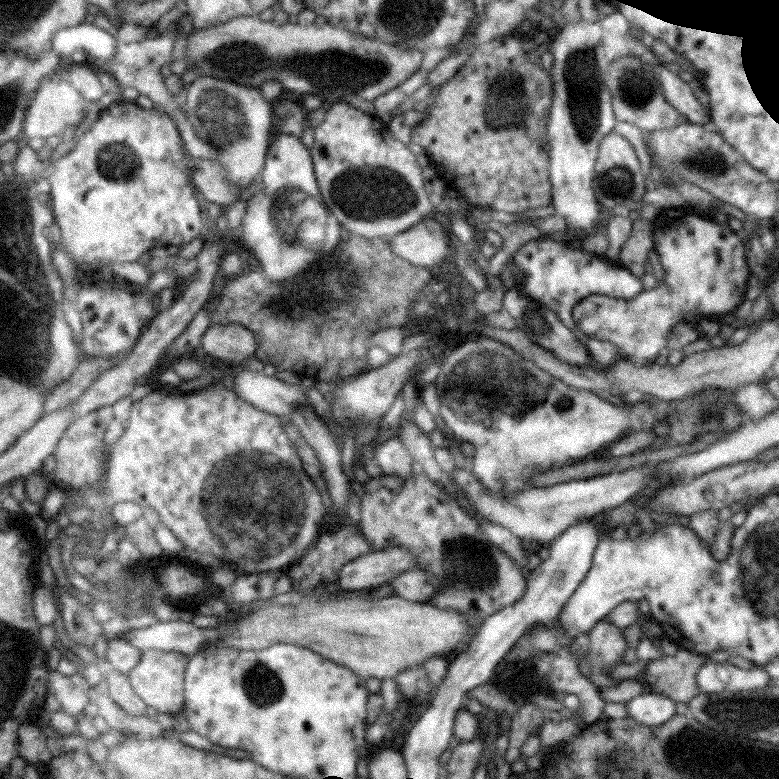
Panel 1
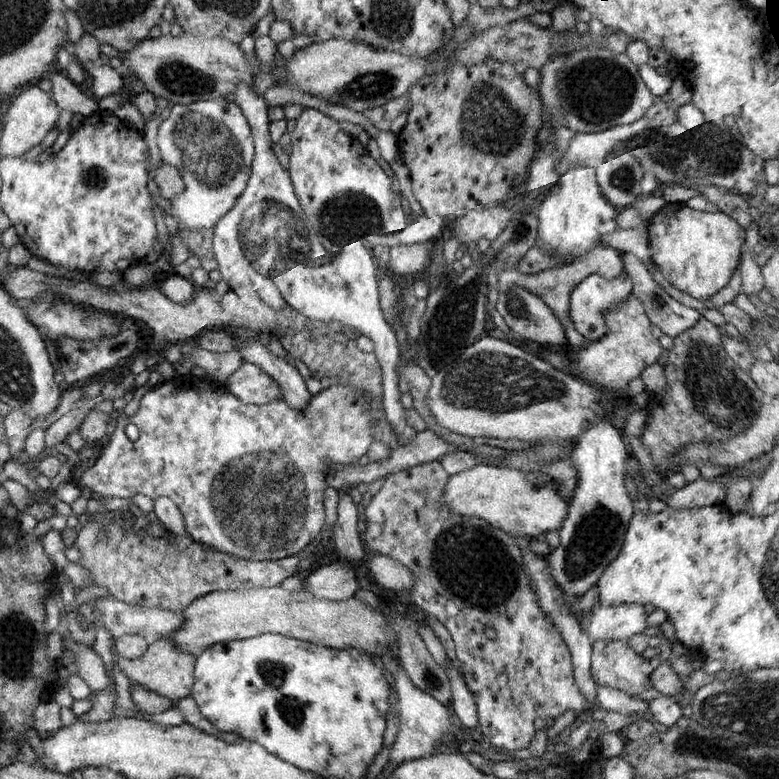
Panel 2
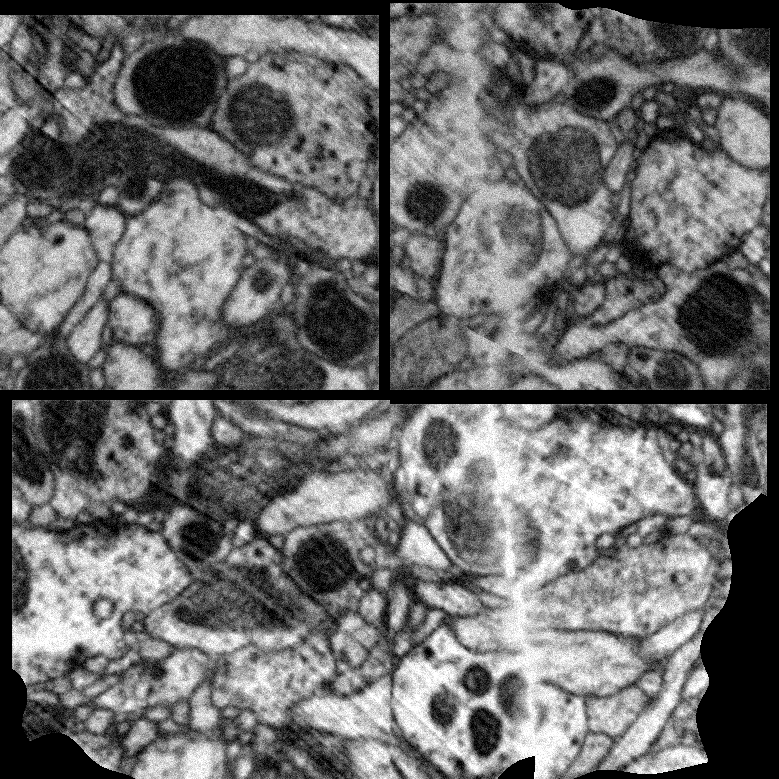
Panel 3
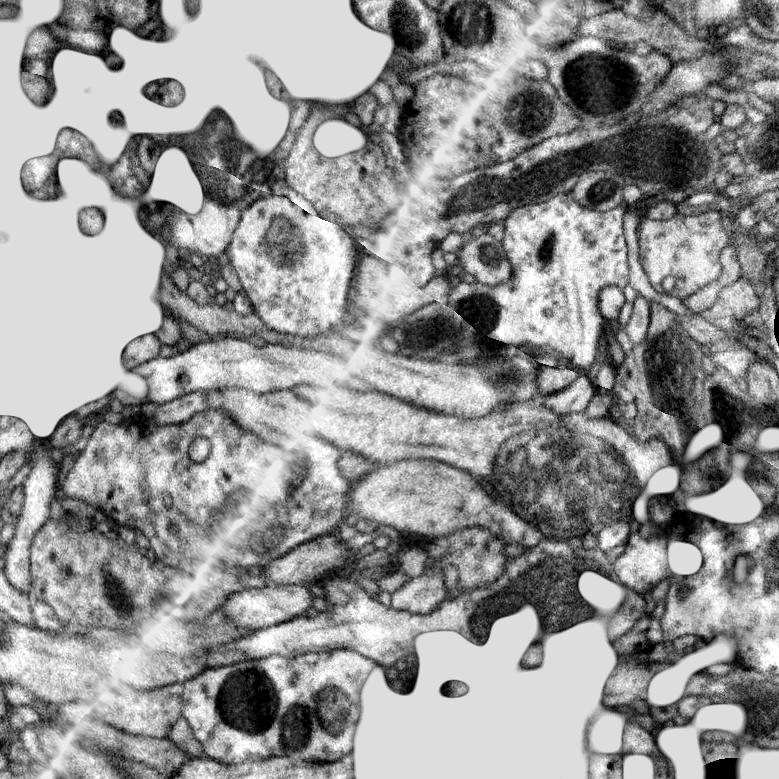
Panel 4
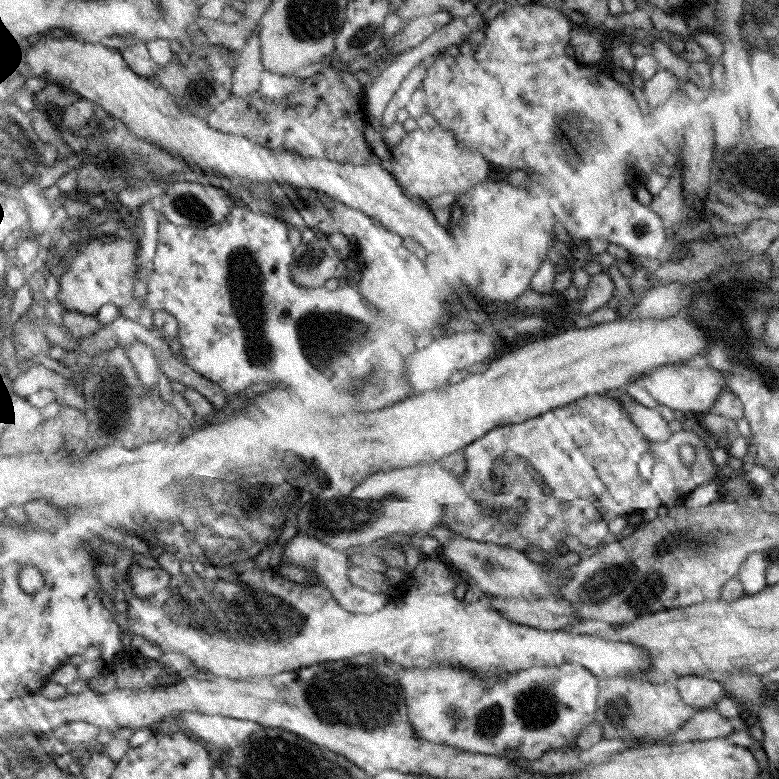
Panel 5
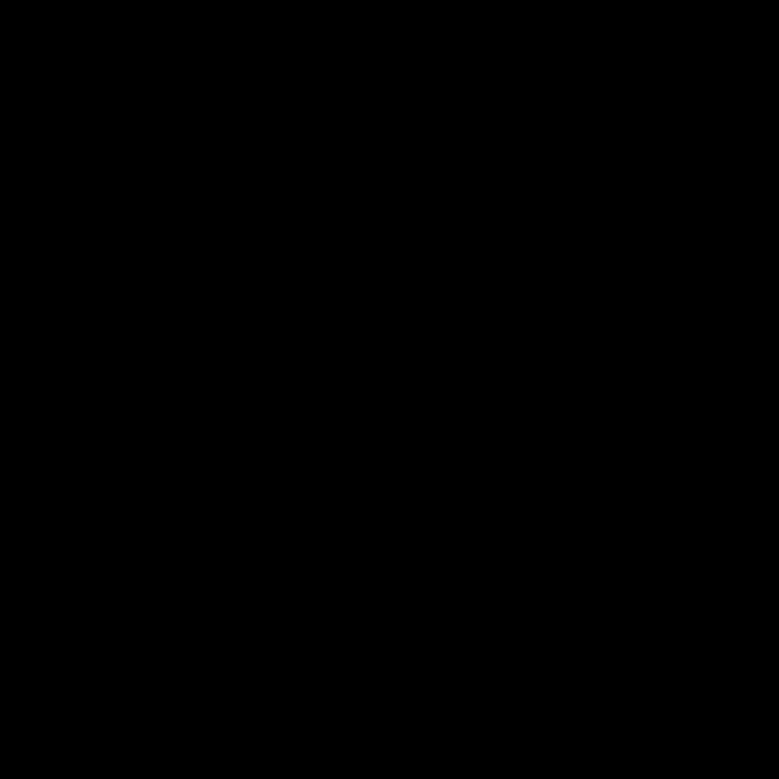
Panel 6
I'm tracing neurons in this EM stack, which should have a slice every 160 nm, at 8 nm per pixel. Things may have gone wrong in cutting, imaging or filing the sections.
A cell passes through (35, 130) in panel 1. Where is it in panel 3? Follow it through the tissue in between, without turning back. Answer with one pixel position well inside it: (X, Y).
(747, 136)

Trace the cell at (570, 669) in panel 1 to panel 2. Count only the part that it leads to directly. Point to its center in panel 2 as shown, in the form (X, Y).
(514, 663)

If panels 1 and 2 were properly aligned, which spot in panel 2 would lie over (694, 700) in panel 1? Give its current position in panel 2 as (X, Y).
(695, 695)

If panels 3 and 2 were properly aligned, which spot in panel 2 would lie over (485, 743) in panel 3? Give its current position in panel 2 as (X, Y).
(290, 728)

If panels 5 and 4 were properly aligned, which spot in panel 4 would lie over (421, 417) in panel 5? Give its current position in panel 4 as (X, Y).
(375, 411)

